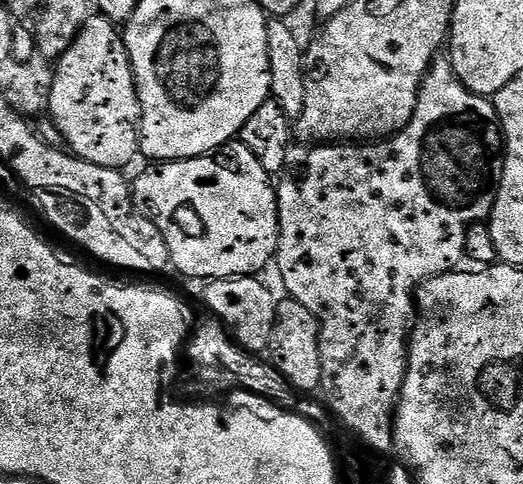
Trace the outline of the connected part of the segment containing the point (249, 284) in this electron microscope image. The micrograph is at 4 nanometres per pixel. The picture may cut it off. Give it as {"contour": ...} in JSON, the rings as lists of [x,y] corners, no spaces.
{"contour":[[[231,276],[225,280],[213,280],[205,283],[204,304],[212,308],[213,317],[218,318],[230,333],[231,339],[245,352],[264,354],[269,351],[274,334],[276,306],[275,296],[256,276]]]}

